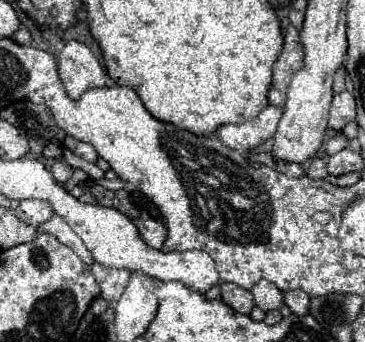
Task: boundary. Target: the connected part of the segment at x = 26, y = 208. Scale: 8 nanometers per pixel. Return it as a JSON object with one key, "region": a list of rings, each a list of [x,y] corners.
{"region":[[[25,199],[17,207],[17,215],[31,225],[39,225],[39,223],[45,223],[45,221],[51,219],[53,209],[49,209],[49,201],[29,201],[29,199]]]}

